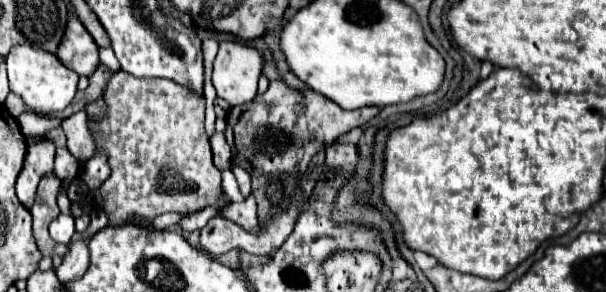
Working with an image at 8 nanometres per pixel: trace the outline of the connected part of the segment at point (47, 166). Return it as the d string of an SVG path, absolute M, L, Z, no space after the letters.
M46 138L40 144L28 146L24 168L16 182L16 194L26 208L32 208L40 178L54 170L54 150L56 150L56 146L50 138Z

